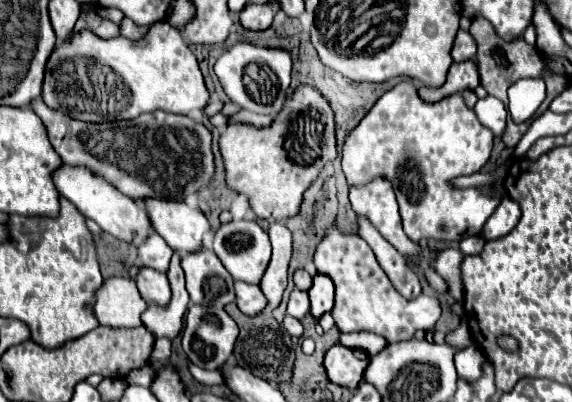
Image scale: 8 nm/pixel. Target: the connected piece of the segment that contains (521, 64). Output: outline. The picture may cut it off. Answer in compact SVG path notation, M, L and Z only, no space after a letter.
M484 17L472 19L470 33L474 35L474 41L478 43L476 65L478 65L478 73L480 73L480 85L488 91L488 95L498 97L502 103L506 103L506 91L512 83L516 83L518 79L536 79L536 77L544 75L544 57L538 53L536 47L528 45L522 37L512 43L502 41Z

